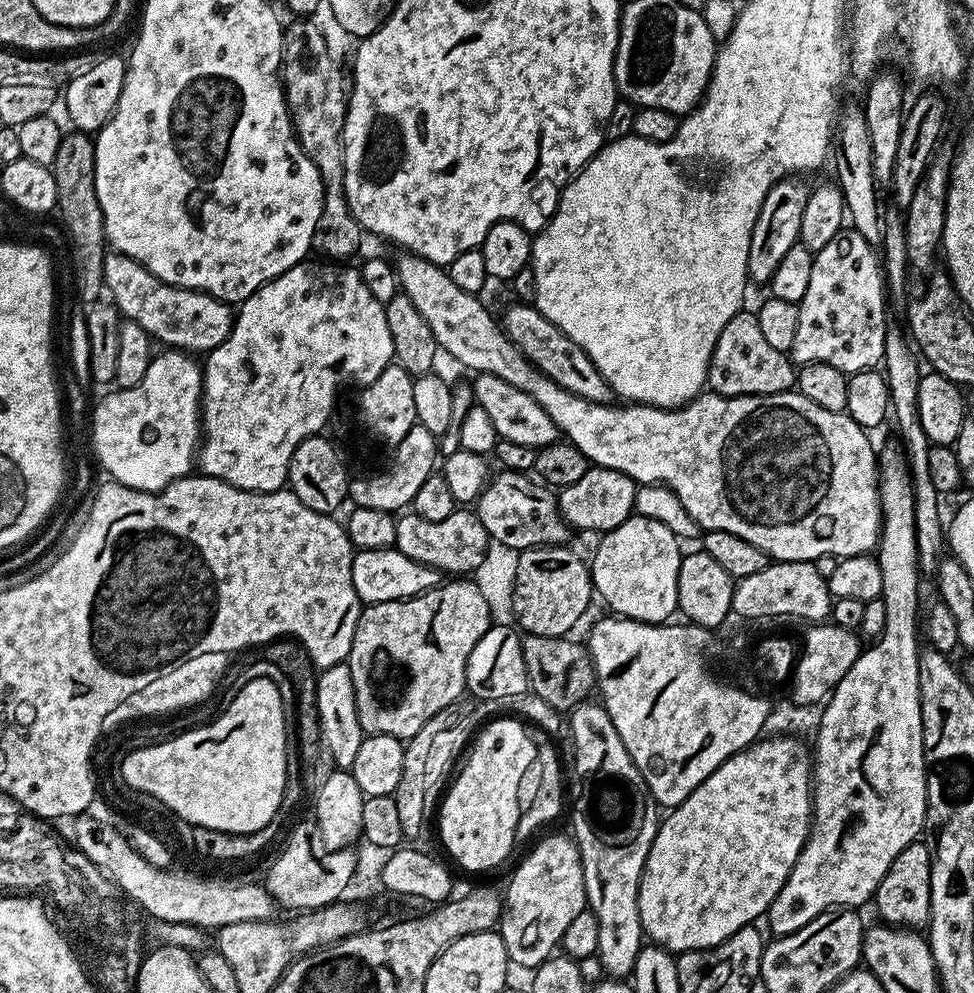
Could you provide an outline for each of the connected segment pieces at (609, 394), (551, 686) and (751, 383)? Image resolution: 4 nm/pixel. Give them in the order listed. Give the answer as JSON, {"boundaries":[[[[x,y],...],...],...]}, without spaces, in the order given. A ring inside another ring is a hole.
{"boundaries":[[[[513,302],[502,315],[504,333],[514,342],[514,346],[525,358],[535,366],[546,378],[558,382],[560,388],[570,390],[570,394],[578,394],[578,398],[586,398],[590,402],[607,404],[613,399],[614,393],[606,378],[594,366],[594,362],[554,322],[550,322],[531,303]]],[[[525,635],[523,641],[522,654],[531,695],[542,698],[542,702],[557,710],[571,710],[585,703],[591,692],[593,695],[596,673],[592,670],[592,658],[583,643],[575,644],[572,638],[559,636]]],[[[741,310],[726,322],[708,363],[707,387],[719,396],[765,396],[787,392],[796,383],[797,369],[789,353],[774,350],[758,327],[755,311]]]]}

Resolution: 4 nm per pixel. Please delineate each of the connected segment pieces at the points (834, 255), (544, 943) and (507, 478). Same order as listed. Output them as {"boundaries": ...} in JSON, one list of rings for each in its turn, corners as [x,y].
{"boundaries":[[[[852,226],[845,227],[827,246],[822,246],[812,257],[810,283],[801,298],[798,310],[798,335],[790,353],[797,365],[822,362],[847,372],[866,372],[875,369],[884,359],[887,322],[890,317],[886,299],[886,279],[877,249],[862,238]]],[[[571,835],[544,836],[531,845],[524,861],[512,872],[508,889],[502,892],[498,931],[513,965],[535,970],[557,951],[566,930],[586,910],[586,886],[582,878],[582,858]]],[[[507,470],[497,473],[484,485],[479,500],[474,504],[476,516],[482,526],[486,526],[489,537],[502,547],[515,550],[563,545],[570,528],[560,513],[557,493],[525,473]]]]}

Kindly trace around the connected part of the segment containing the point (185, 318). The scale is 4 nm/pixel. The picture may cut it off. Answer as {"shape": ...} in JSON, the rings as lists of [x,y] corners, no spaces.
{"shape":[[[105,251],[104,286],[123,319],[138,322],[138,326],[142,326],[153,341],[160,343],[161,340],[169,349],[207,354],[228,340],[234,319],[233,305],[216,300],[205,292],[163,284],[157,276],[150,274],[150,270],[126,254]]]}

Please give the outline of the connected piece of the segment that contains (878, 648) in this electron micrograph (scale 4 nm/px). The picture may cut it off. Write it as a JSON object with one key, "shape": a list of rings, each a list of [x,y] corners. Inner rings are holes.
{"shape":[[[888,444],[878,452],[878,487],[880,489],[880,542],[878,551],[875,553],[878,566],[882,570],[882,590],[879,600],[886,606],[886,622],[884,630],[880,633],[878,639],[863,649],[860,657],[846,670],[846,678],[838,682],[827,697],[823,705],[821,724],[814,732],[816,738],[816,748],[814,744],[814,763],[812,765],[812,827],[808,830],[808,840],[804,843],[804,848],[798,854],[798,862],[794,862],[794,870],[786,878],[782,890],[774,898],[774,902],[768,907],[766,921],[768,928],[772,931],[773,937],[794,934],[806,926],[818,914],[830,912],[834,908],[855,908],[859,909],[860,904],[864,904],[875,897],[878,886],[882,878],[886,878],[886,870],[890,870],[890,862],[906,850],[906,846],[917,843],[918,837],[924,832],[924,815],[928,805],[928,795],[926,786],[928,785],[928,774],[924,762],[924,742],[922,738],[922,714],[919,708],[919,658],[922,651],[921,645],[916,645],[916,615],[920,612],[920,601],[922,595],[919,592],[919,584],[922,579],[922,573],[919,566],[918,546],[915,540],[915,494],[912,485],[912,475],[909,472],[908,459],[903,451],[898,450],[897,445]]]}

